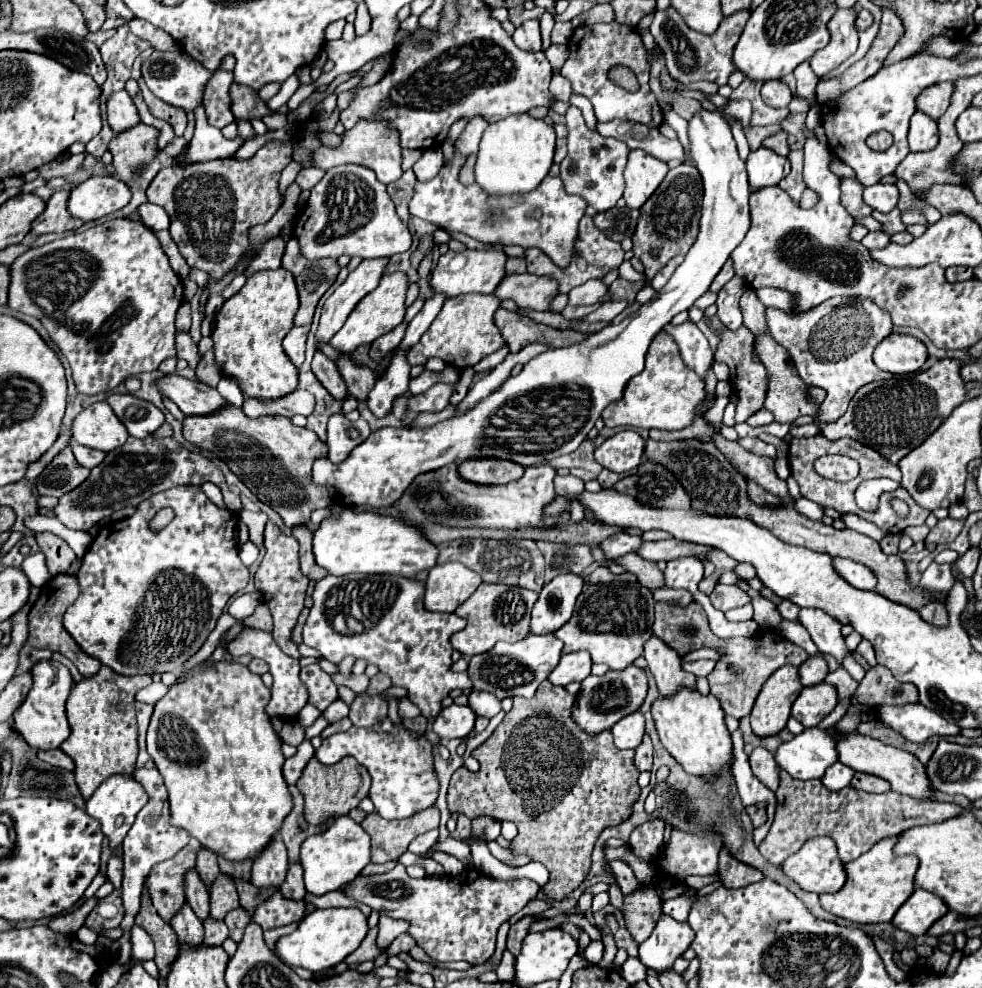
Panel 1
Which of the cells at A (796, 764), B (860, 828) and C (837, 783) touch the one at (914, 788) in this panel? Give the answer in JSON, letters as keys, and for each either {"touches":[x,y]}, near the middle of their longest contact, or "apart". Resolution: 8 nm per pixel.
{"A":{"touches":[837,747]},"B":{"touches":[911,796]},"C":{"touches":[847,765]}}

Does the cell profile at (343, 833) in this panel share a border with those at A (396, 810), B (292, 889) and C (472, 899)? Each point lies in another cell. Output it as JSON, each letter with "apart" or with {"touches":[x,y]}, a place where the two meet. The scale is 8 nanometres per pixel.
{"A":"apart","B":{"touches":[302,876]},"C":{"touches":[349,882]}}

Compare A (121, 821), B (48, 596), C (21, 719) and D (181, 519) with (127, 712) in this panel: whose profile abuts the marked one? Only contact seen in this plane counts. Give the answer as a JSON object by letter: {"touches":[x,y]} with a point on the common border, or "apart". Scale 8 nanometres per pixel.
{"A":{"touches":[107,777]},"B":{"touches":[93,674]},"C":{"touches":[66,717]},"D":{"touches":[124,674]}}

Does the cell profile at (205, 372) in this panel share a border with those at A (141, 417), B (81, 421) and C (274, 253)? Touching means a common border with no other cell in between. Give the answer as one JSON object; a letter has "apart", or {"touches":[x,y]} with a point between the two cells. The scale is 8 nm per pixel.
{"A":"apart","B":"apart","C":"apart"}

